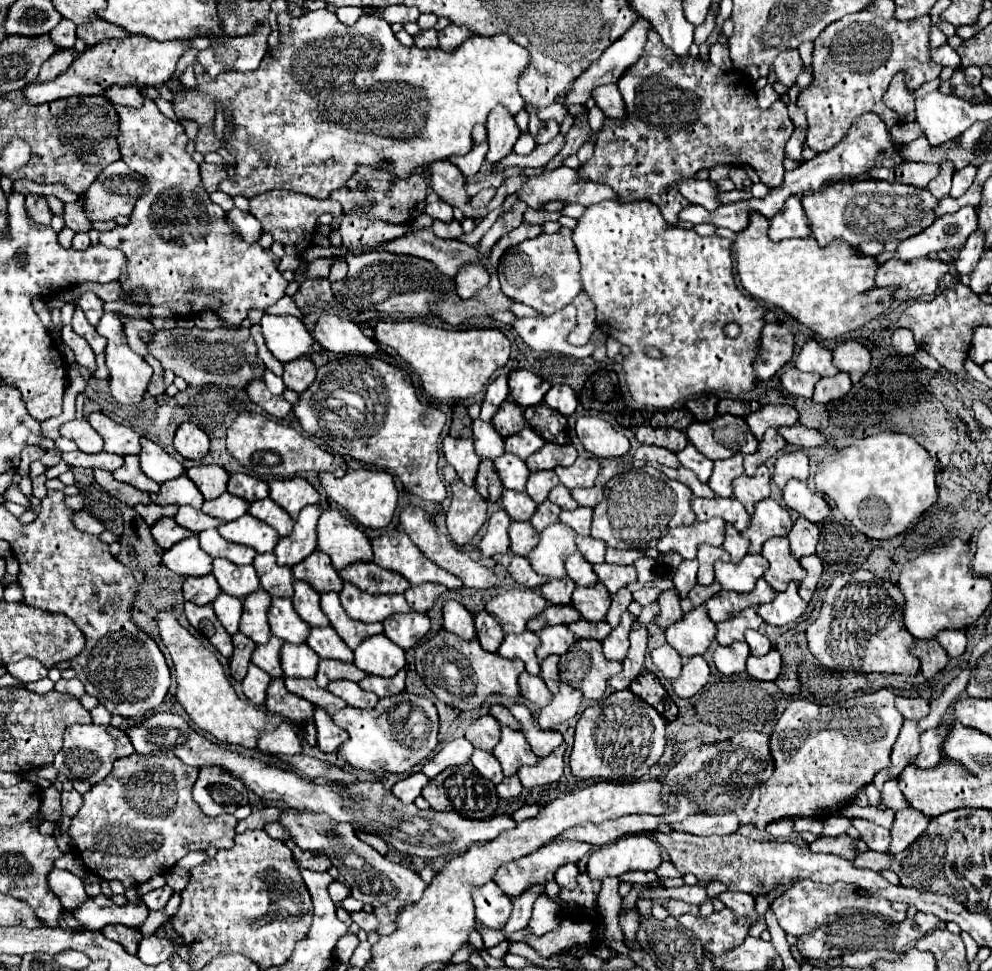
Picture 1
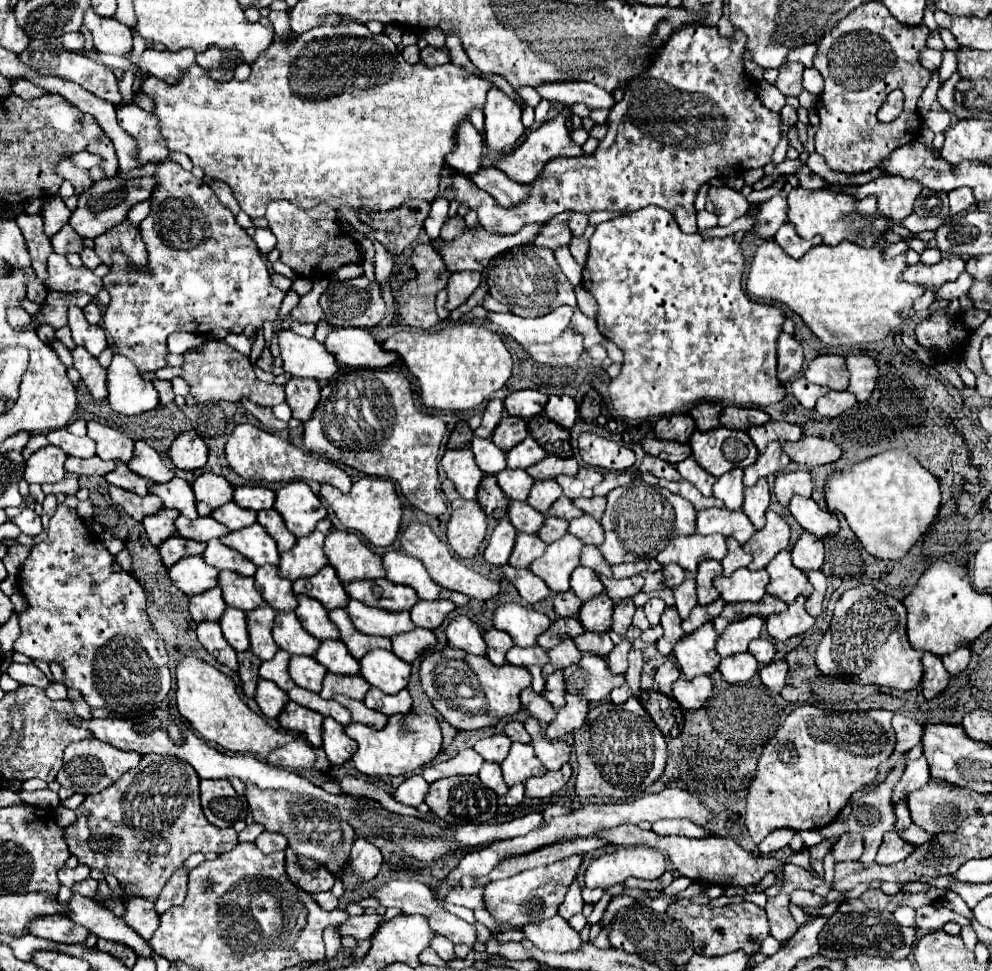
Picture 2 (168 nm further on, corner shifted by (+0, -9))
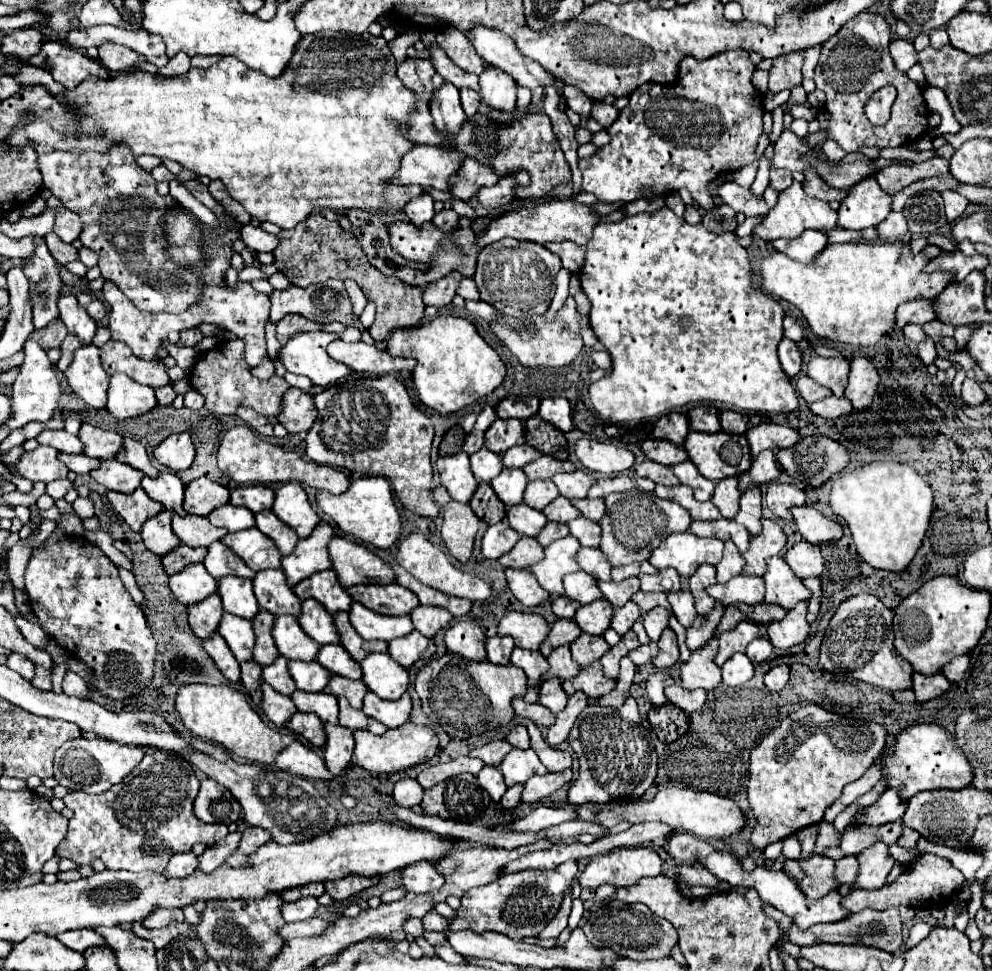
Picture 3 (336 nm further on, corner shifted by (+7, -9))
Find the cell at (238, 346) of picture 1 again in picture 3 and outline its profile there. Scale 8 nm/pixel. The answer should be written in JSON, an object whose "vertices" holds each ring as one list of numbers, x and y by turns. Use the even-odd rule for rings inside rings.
{"vertices":[[240,339,226,341,224,347,210,349,202,355,190,375,192,387,206,397,206,409,212,413,232,415,238,405,250,405,256,413,264,417,276,417,282,411,282,395,290,389,284,377,274,375,268,381,262,381,250,373,248,363,244,361,244,343]]}

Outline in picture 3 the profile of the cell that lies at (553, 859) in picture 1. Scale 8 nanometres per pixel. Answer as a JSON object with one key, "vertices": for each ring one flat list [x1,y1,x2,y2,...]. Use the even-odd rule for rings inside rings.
{"vertices":[[566,861,556,869,540,871,528,869,512,875,498,877,496,883,474,887,462,897,462,905,454,917,448,919,450,929,472,929,476,933,496,931,510,939,522,941,524,937,538,937,538,933,554,919,570,883,578,873,576,861]]}

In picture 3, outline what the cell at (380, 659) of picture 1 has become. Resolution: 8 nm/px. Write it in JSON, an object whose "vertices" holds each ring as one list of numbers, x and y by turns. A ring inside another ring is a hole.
{"vertices":[[370,653,360,665,364,671,362,681,378,697,394,701,408,689,408,671,388,653]]}

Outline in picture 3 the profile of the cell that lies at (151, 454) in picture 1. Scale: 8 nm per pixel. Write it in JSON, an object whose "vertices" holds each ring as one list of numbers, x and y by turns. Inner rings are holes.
{"vertices":[[126,437,122,441,122,447,116,453,116,459,122,461,122,463,126,463,126,465,130,465,130,467,134,467,134,469,140,469,148,477,156,477,158,475,158,469,152,467,152,463,150,463,150,459,146,455,144,445,138,443,138,441,134,441,134,439,130,439,130,437]]}

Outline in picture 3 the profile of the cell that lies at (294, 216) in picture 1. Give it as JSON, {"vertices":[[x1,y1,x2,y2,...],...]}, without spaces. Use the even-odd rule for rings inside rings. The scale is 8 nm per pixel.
{"vertices":[[318,211,308,215,304,223,296,225,294,229,280,231,278,233,280,245,274,249,274,265,280,273,288,277,292,285,308,287,312,283,322,283,326,279,352,279,360,285,366,299,376,305,376,319,368,333,374,337,374,341,384,341,392,331,416,327,424,317,424,303,422,303,422,291,424,287,412,287,396,277,386,277,384,273,376,271,372,267,358,243,358,239,350,233,340,229,338,221,324,219]]}

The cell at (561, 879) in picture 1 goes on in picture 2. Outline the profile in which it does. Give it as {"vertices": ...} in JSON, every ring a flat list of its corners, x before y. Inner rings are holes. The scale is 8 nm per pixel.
{"vertices":[[573,881,571,887,569,887,569,891,567,891,567,895,565,895,565,901,563,901,561,907,559,907,559,915,561,915,563,919,569,919,569,917,581,913,581,909,583,909,581,887,579,887,577,881]]}

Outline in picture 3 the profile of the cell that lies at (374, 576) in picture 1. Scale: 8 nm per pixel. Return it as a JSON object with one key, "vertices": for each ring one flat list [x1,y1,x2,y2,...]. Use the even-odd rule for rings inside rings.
{"vertices":[[398,583,356,585,346,591,354,601,380,615,410,615,410,611,420,605,416,595,412,595,412,591,406,591,406,587,400,587]]}

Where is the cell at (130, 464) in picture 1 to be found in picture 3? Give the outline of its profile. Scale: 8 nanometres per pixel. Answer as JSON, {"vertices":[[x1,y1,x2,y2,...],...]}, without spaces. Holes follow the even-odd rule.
{"vertices":[[116,459,100,461,100,467,96,471,90,471,90,475,106,489,120,493,132,493,136,487,140,487,140,481,144,477,142,471,136,471,134,467,128,467]]}

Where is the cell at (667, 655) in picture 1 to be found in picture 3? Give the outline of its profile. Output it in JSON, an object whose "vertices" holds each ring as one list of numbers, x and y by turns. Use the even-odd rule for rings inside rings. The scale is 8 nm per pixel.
{"vertices":[[656,671,656,673,650,673,648,679,646,679,646,693,648,693,648,699,654,707,662,707,668,703,666,695,664,695,664,687,666,683,672,683,672,677,668,671]]}

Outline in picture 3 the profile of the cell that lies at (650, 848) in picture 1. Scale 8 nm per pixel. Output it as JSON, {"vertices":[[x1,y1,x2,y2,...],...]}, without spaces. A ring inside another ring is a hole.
{"vertices":[[620,847,610,853,592,857,580,875,580,885,596,889,604,883,614,887,632,887,642,877,662,873,662,861,650,847]]}

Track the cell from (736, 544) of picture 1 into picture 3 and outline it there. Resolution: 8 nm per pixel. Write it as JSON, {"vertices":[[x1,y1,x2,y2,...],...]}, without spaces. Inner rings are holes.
{"vertices":[[726,541,724,557,722,557,722,561,716,565,718,583,726,583,728,579,740,575,740,573,742,573,742,567,744,567,744,559,742,559,740,551,736,549,736,545,734,545,732,541]]}

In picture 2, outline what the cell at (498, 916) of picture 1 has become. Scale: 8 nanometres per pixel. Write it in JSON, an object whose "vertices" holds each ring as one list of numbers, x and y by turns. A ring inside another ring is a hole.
{"vertices":[[463,877,459,885,455,885,455,889,447,895,447,901,451,901,453,905,469,907,469,909,487,909,487,905,483,903,483,887,473,883,475,881,471,877]]}

